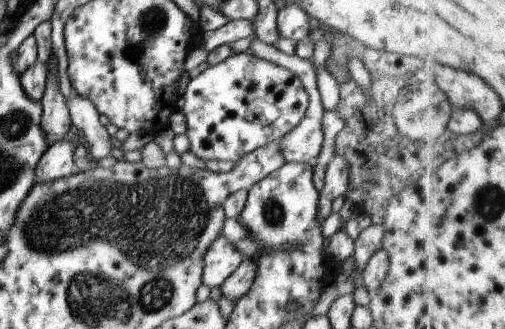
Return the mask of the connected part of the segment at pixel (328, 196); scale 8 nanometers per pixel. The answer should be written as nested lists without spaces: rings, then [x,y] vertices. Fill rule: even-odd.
[[[334,155],[327,165],[324,186],[319,192],[319,221],[324,221],[332,213],[331,203],[347,193],[349,178],[349,163],[341,155]]]

